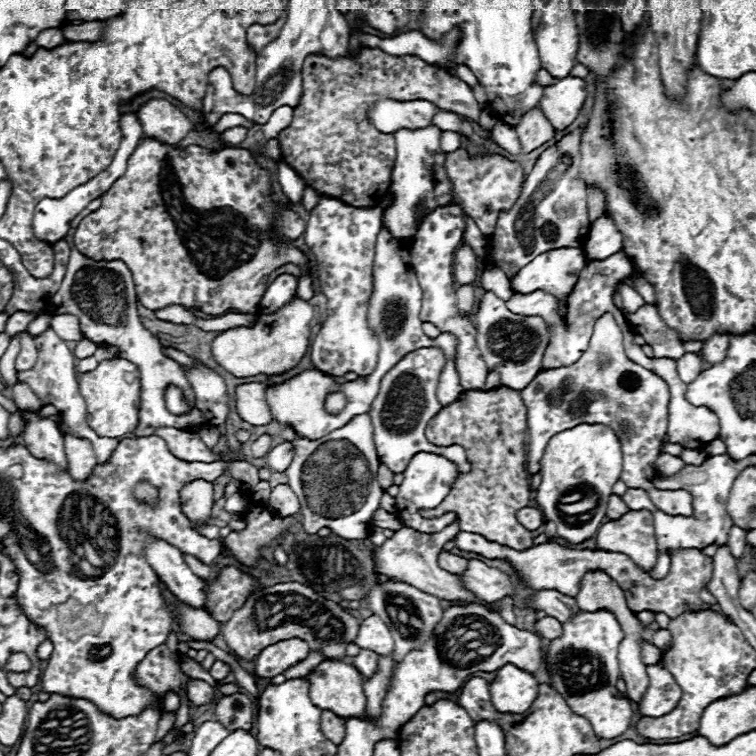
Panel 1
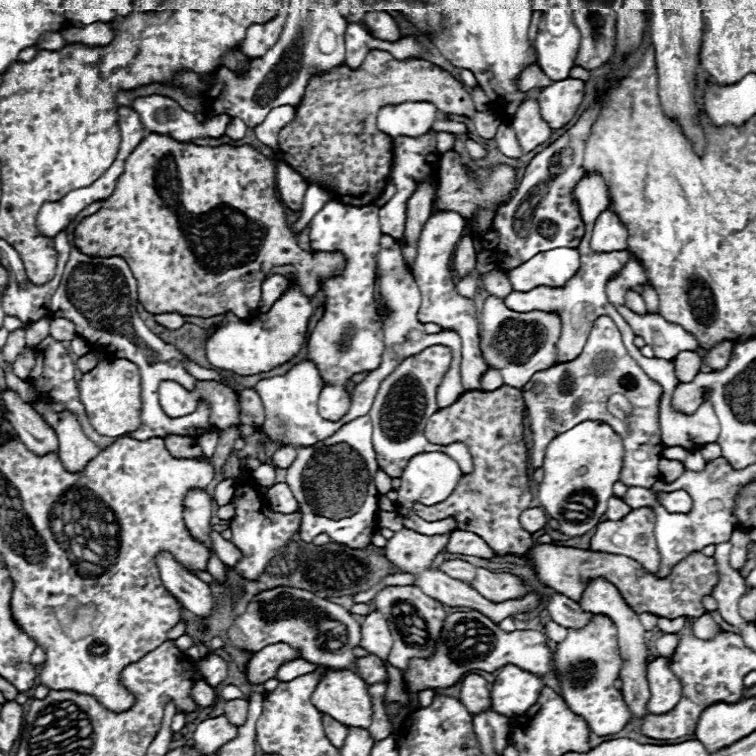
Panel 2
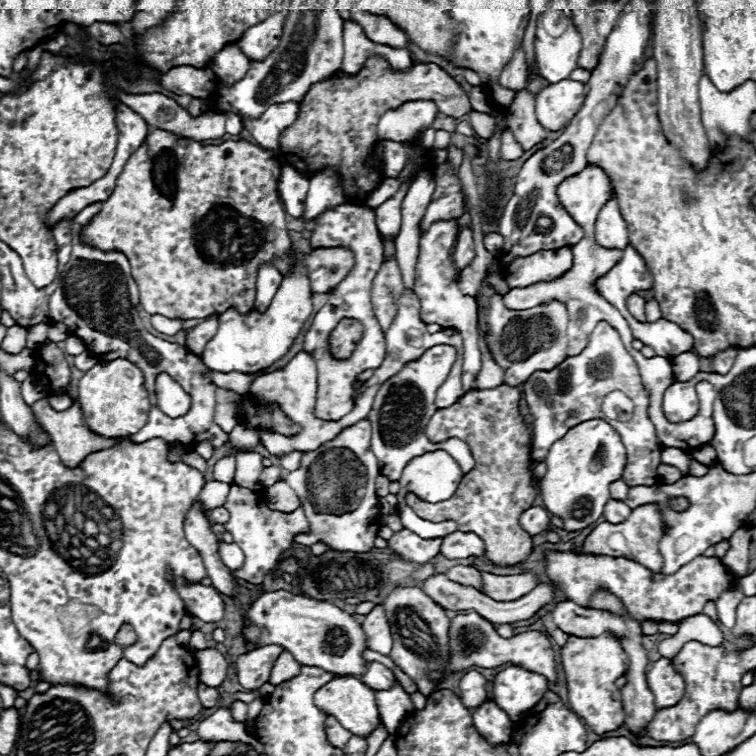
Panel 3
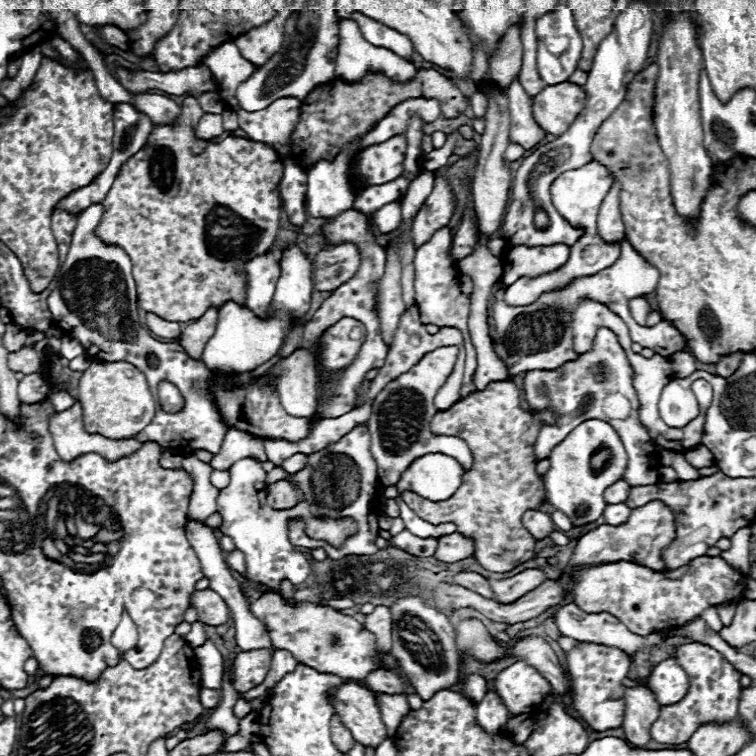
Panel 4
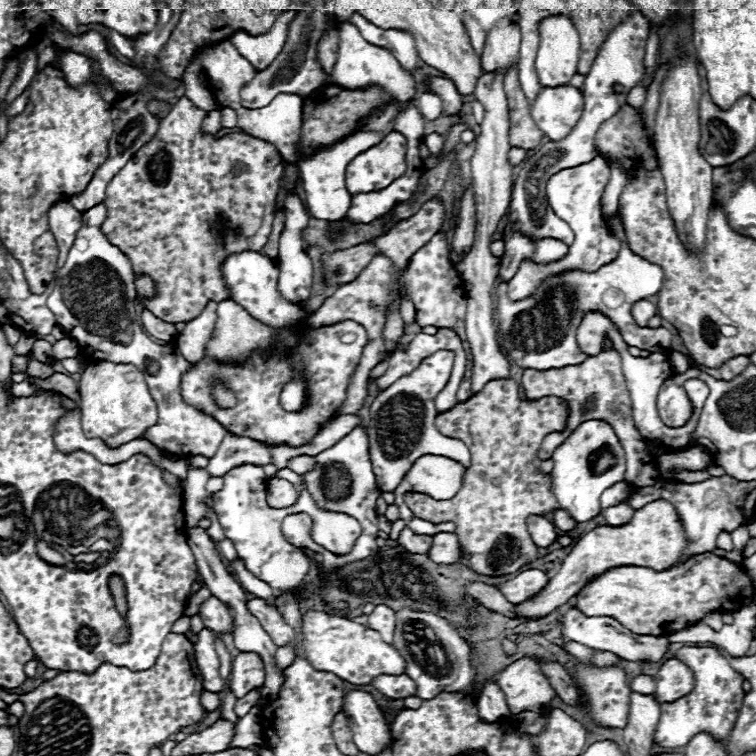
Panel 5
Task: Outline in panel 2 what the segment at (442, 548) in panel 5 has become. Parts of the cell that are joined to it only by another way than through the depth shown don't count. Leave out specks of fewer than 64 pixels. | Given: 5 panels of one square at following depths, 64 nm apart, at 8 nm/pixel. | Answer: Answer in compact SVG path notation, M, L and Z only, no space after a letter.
M454 530L446 544L446 552L450 554L464 554L464 556L478 556L478 558L494 558L492 548L474 532Z

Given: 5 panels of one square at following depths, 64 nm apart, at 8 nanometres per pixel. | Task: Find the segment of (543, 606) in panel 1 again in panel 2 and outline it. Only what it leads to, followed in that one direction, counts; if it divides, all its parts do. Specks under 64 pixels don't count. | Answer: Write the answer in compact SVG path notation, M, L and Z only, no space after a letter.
M554 594L554 596L546 598L544 604L546 604L546 610L552 616L552 620L564 628L584 628L594 618L592 612L584 612L578 602L570 600L562 594Z

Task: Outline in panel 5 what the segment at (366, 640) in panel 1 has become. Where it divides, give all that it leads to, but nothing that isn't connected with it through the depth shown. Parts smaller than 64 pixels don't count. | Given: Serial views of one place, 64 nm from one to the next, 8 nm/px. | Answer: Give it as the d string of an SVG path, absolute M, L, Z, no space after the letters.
M378 604L374 612L368 616L368 626L376 630L384 642L392 642L394 628L396 628L396 610L392 610L386 604Z

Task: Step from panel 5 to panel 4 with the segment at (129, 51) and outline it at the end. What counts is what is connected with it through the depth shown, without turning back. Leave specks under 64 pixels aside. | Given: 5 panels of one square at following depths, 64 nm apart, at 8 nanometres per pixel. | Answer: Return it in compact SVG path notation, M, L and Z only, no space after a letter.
M102 26L102 28L104 28L104 30L102 30L102 36L106 38L106 42L108 42L110 46L116 46L116 48L120 48L120 50L124 50L124 52L130 50L130 40L128 40L126 32L122 32L122 30L116 28L116 26Z

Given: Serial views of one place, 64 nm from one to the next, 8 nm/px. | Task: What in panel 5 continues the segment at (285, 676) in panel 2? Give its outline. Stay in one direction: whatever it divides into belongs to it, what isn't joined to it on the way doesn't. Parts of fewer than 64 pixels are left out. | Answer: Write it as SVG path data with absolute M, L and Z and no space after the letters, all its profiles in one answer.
M290 644L280 646L280 648L276 650L276 664L278 664L280 670L288 668L288 666L292 664L292 660L294 660L294 652L292 652L292 646L290 646Z

